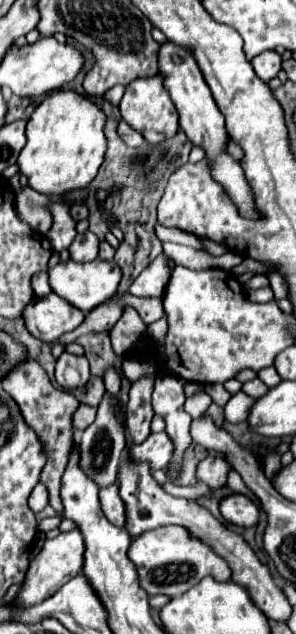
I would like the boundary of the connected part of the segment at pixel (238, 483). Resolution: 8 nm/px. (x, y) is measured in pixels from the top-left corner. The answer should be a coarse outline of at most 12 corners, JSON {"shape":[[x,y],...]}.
{"shape":[[235,469],[229,471],[227,487],[235,493],[247,493],[255,503],[259,499],[245,487]]}

